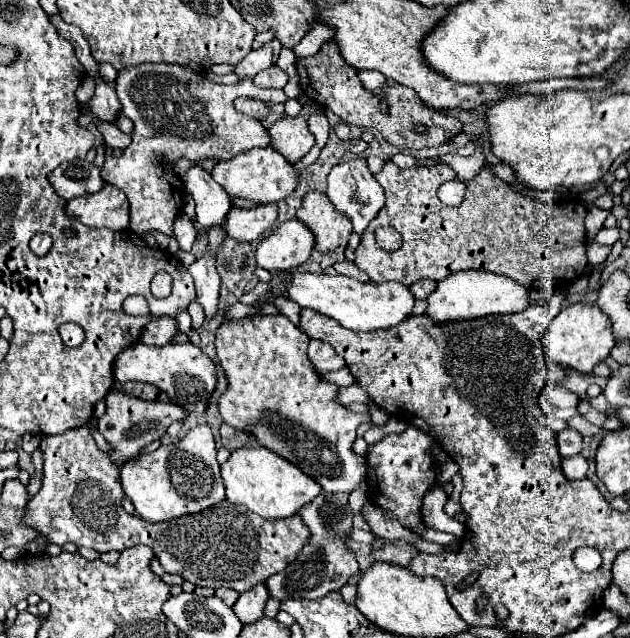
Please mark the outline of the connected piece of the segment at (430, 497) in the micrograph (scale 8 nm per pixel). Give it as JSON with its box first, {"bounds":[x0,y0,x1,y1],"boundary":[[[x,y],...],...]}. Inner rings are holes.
{"bounds":[421,486,463,536],"boundary":[[[435,486],[433,490],[429,490],[425,498],[423,498],[421,514],[422,521],[435,530],[443,530],[443,532],[451,532],[455,536],[463,536],[463,524],[459,524],[455,518],[447,516],[443,512],[443,506],[447,502],[447,494],[443,492],[441,486]]]}

